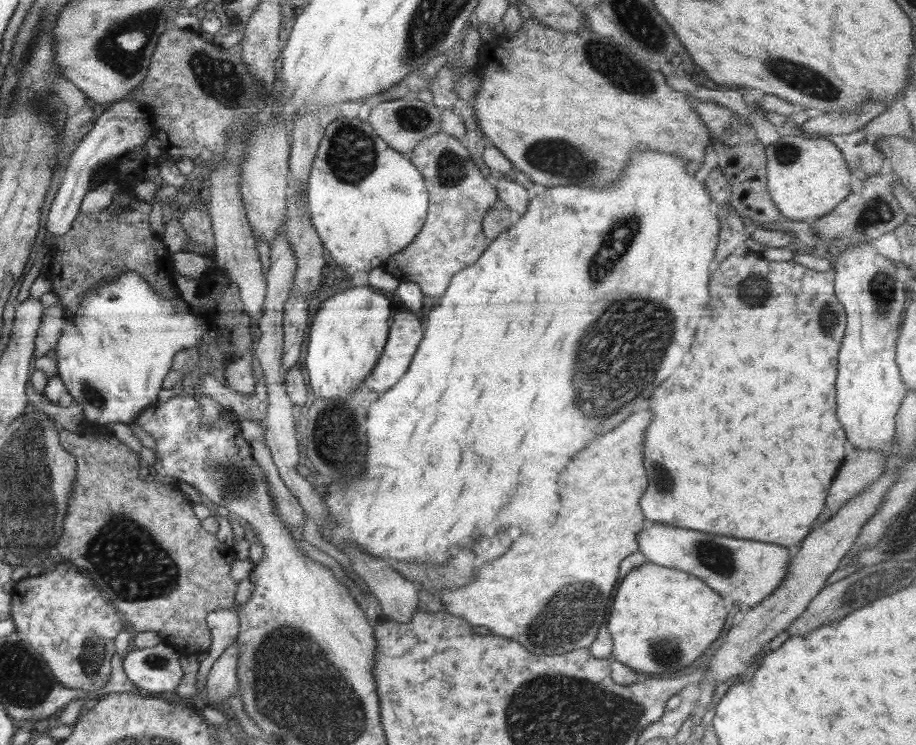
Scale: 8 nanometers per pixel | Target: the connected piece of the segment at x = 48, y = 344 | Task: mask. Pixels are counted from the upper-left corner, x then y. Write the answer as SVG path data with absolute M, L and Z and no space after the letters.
M52 306L43 311L41 324L35 339L34 356L51 355L57 347L66 323L66 314L62 306Z

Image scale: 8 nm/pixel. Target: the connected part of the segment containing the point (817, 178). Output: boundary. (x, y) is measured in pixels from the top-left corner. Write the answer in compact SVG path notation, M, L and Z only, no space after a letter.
M795 135L782 136L776 142L763 148L766 154L766 176L768 194L774 206L784 218L797 221L813 221L830 213L852 192L850 170L836 145L823 136Z

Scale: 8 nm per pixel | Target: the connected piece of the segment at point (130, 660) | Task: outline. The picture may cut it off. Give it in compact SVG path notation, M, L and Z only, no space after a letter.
M164 642L140 650L135 648L123 658L123 669L144 693L172 692L184 676L181 655Z

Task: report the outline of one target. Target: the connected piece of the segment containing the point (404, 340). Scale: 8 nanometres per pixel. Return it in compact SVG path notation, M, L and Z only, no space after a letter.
M398 312L389 324L384 352L364 380L364 386L379 394L392 388L408 370L416 346L422 341L422 329L414 313Z

